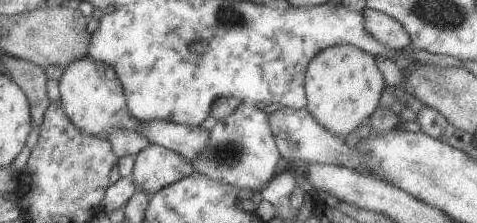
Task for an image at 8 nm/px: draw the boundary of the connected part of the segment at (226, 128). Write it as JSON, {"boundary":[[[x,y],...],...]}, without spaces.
{"boundary":[[[252,103],[238,105],[228,117],[218,119],[208,135],[208,147],[200,149],[192,161],[194,173],[208,177],[210,181],[234,187],[240,193],[260,193],[260,187],[280,171],[282,155],[274,143],[274,135],[268,123],[268,115],[262,107]]]}

